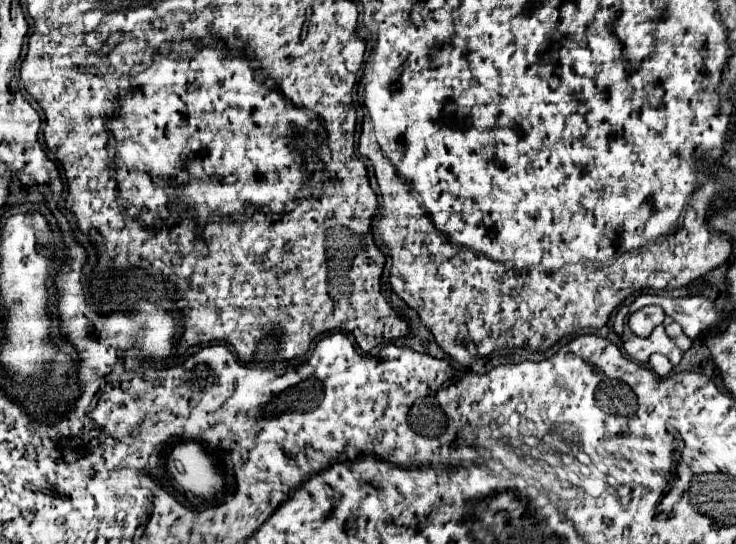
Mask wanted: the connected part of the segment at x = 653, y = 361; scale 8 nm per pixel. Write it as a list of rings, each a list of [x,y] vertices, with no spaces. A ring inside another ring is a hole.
[[[653,354],[653,356],[649,358],[649,366],[651,366],[653,372],[655,372],[657,376],[661,376],[661,378],[665,378],[665,376],[671,372],[671,368],[673,368],[673,364],[671,364],[665,356],[661,356],[661,354]]]

